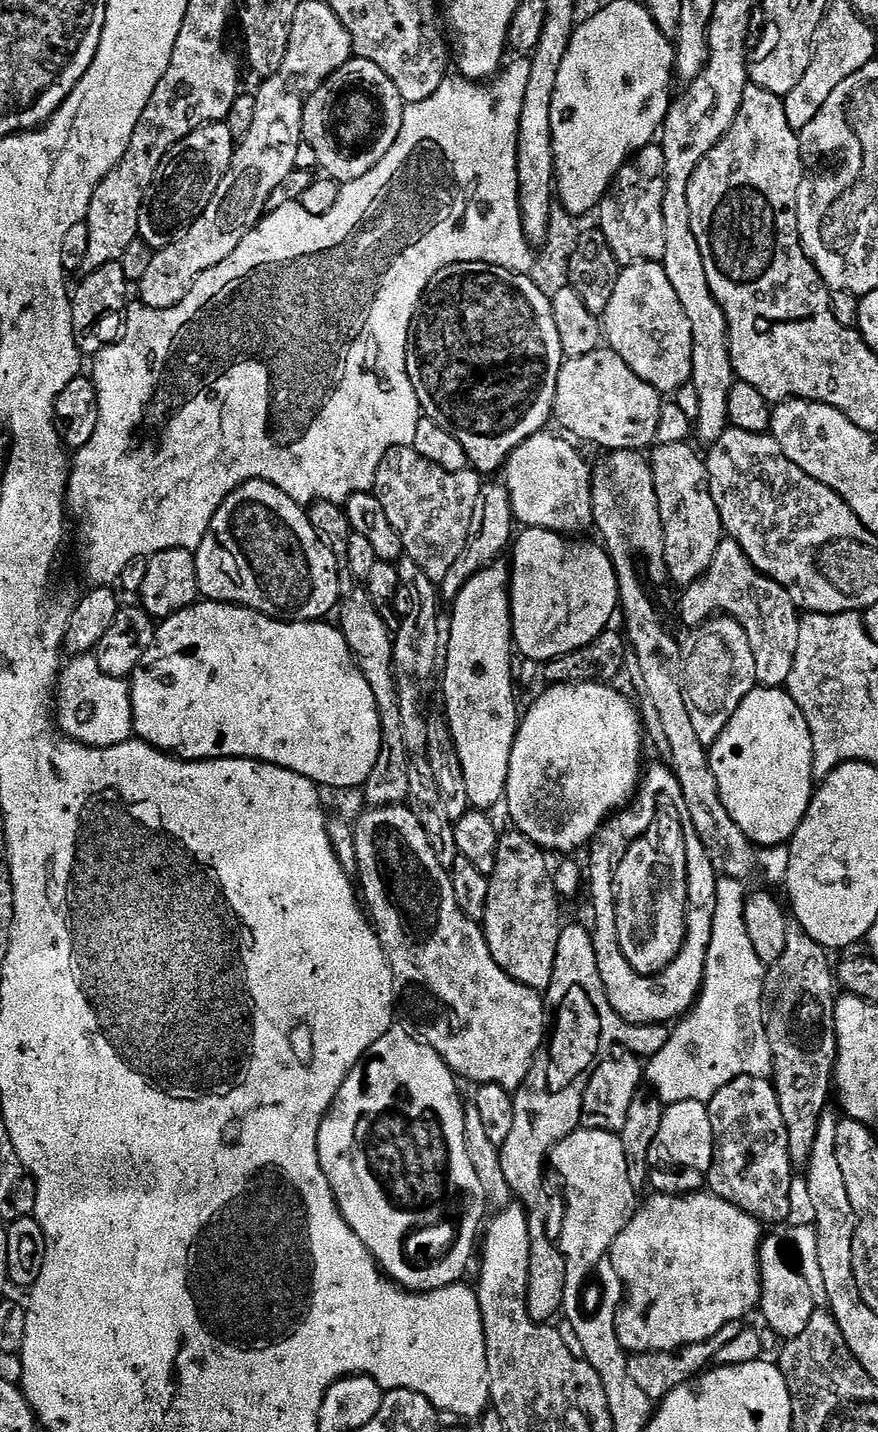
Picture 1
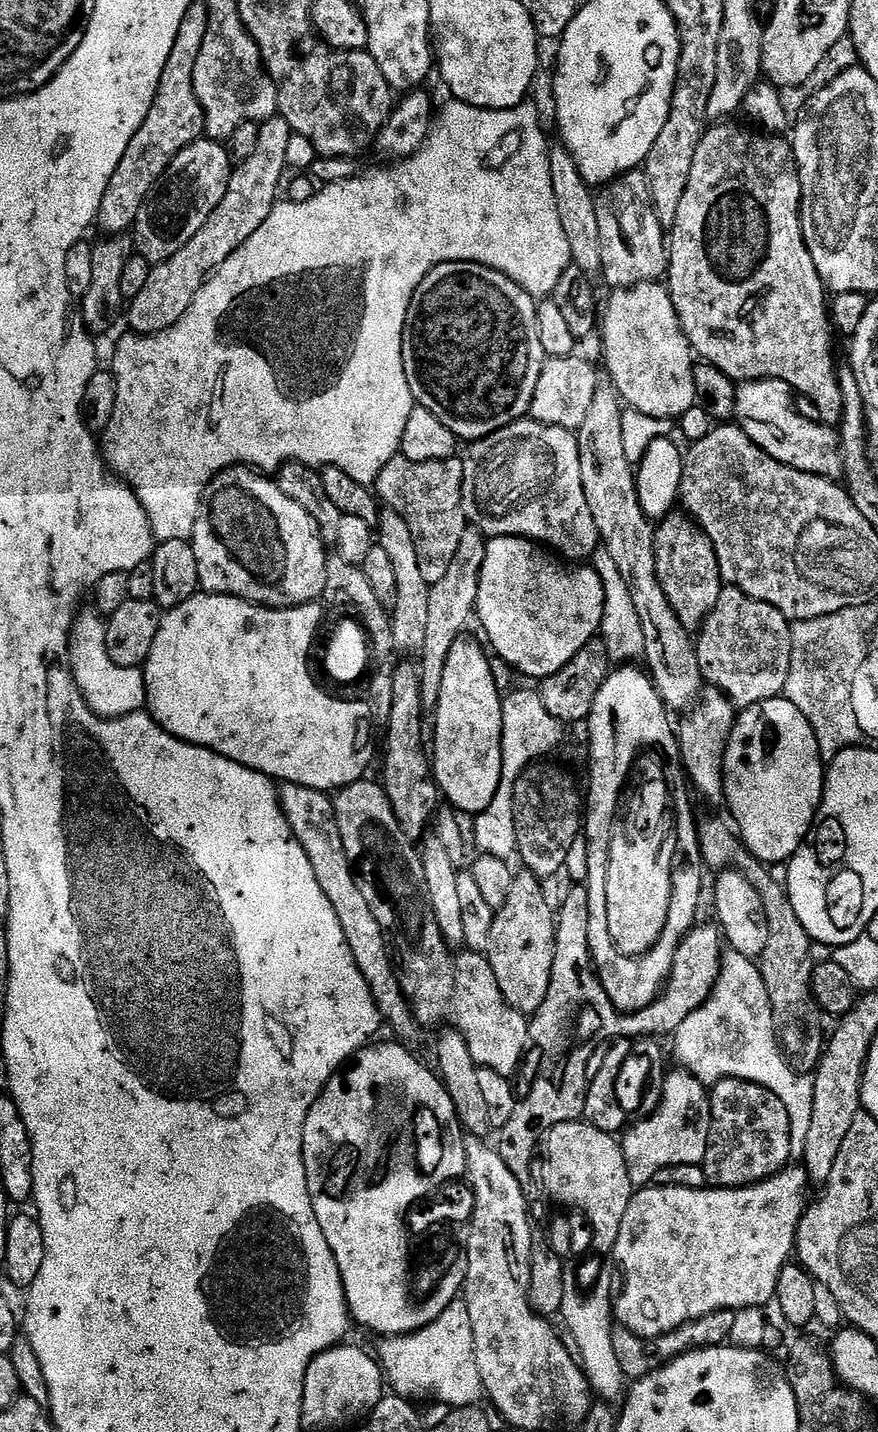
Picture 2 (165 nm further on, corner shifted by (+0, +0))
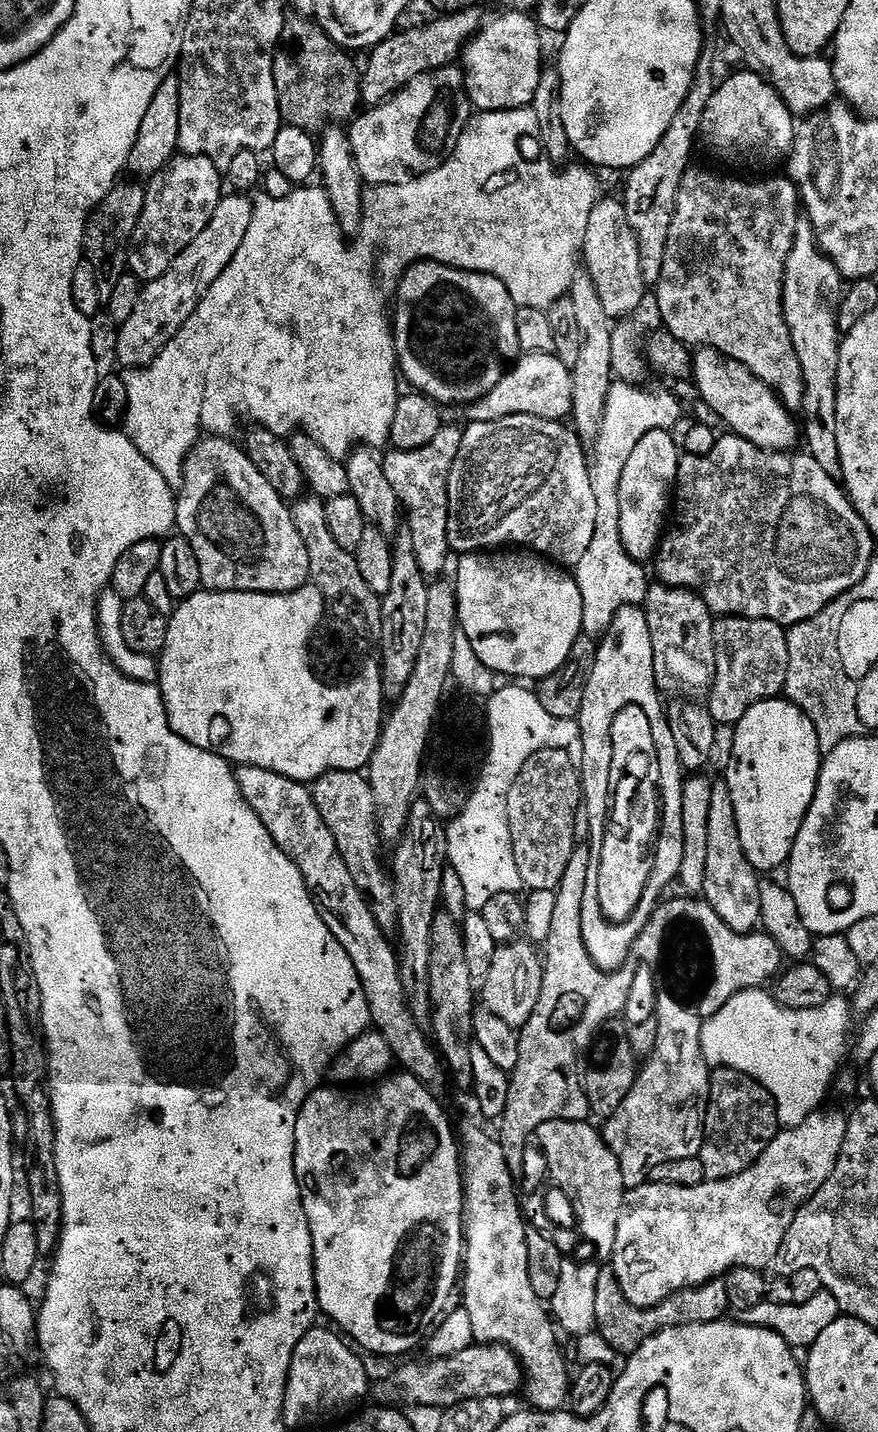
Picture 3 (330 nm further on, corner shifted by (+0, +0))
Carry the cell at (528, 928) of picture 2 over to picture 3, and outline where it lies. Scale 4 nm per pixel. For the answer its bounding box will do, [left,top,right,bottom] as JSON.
[482,938,544,1030]

